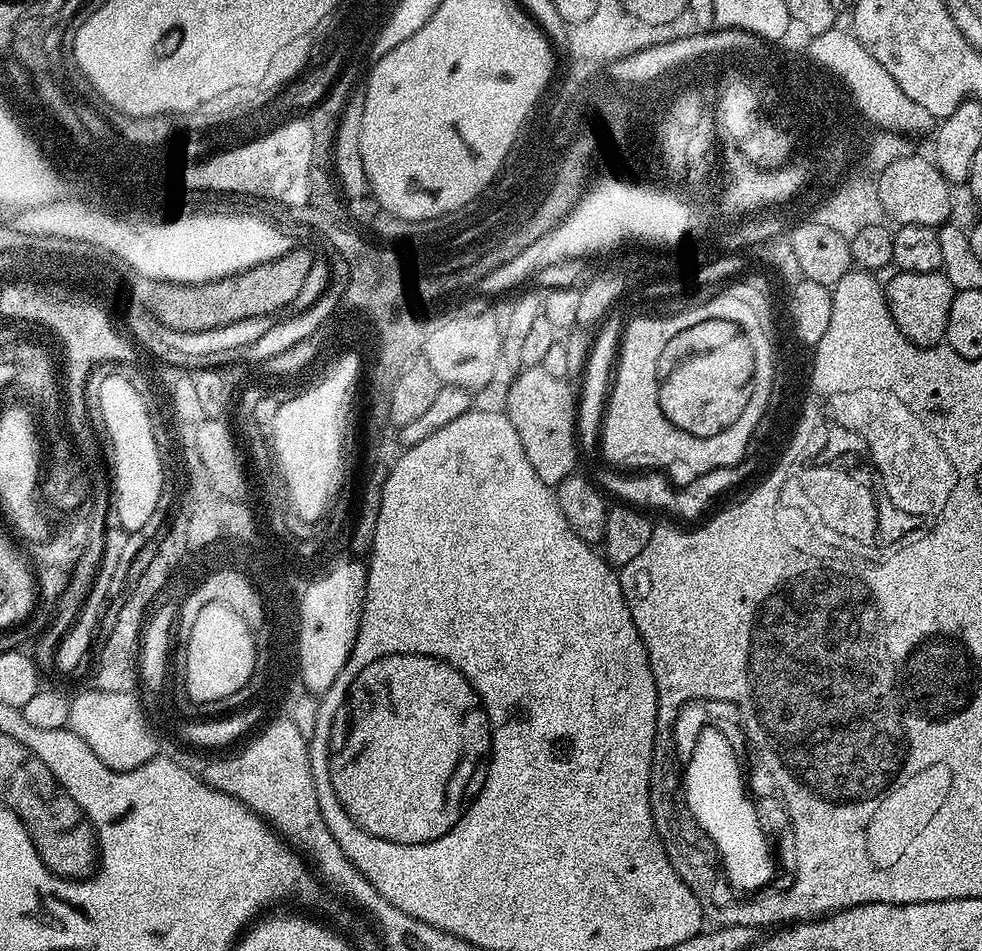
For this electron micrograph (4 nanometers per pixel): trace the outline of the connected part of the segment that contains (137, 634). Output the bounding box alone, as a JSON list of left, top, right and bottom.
[94,516,184,694]

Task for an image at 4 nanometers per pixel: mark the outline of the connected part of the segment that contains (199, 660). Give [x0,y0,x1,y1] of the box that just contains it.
[182,603,255,704]

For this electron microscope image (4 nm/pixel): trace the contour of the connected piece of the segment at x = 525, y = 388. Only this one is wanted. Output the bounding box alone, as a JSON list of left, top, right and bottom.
[503,366,577,486]

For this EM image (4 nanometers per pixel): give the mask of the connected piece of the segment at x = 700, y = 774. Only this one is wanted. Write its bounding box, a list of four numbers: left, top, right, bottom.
[682,727,772,894]

